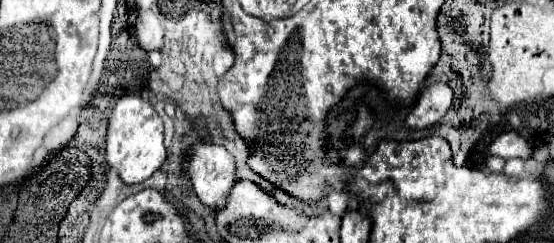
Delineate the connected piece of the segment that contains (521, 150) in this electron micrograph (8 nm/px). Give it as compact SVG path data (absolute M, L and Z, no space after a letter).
M502 133L496 141L492 141L490 145L490 153L502 159L512 159L512 157L520 157L520 159L530 159L530 145L518 135L518 133Z

